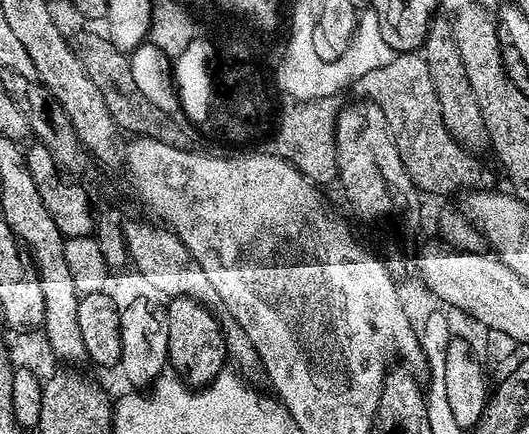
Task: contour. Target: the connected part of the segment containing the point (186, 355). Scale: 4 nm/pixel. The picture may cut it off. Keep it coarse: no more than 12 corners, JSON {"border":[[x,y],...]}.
{"border":[[165,302],[168,362],[187,385],[227,364],[222,325],[207,305]]}

